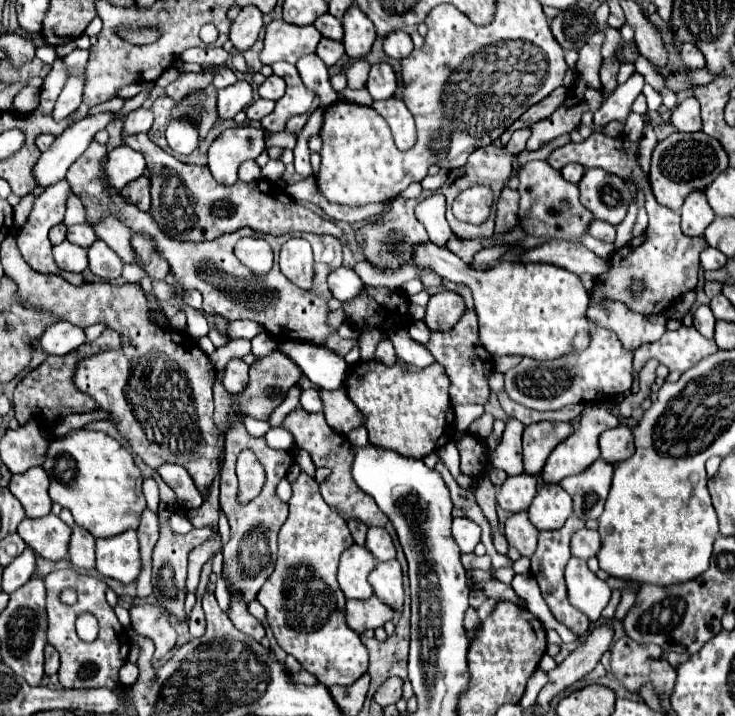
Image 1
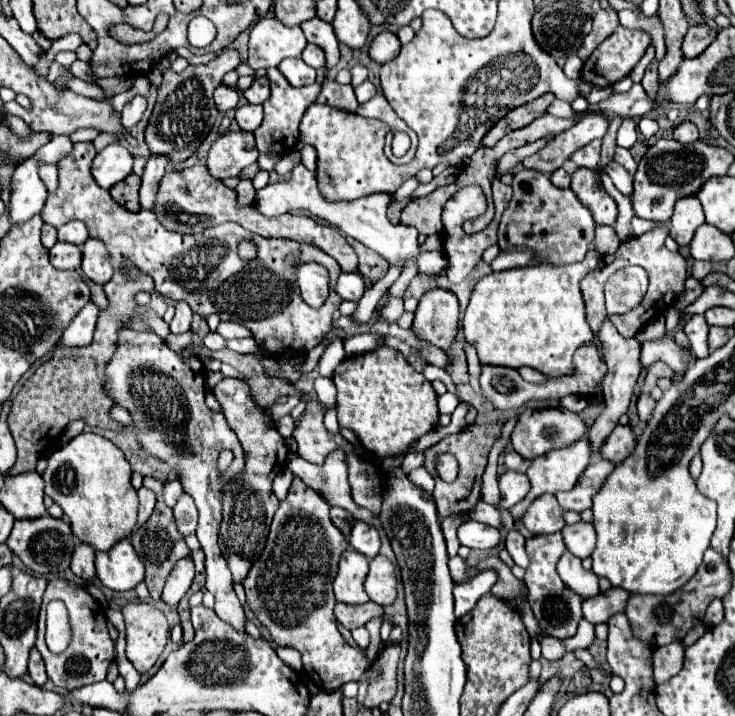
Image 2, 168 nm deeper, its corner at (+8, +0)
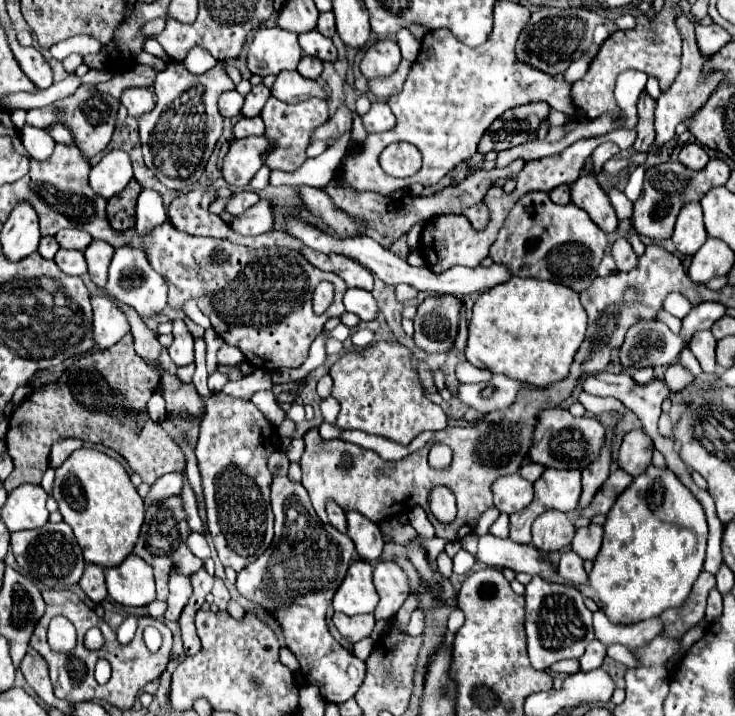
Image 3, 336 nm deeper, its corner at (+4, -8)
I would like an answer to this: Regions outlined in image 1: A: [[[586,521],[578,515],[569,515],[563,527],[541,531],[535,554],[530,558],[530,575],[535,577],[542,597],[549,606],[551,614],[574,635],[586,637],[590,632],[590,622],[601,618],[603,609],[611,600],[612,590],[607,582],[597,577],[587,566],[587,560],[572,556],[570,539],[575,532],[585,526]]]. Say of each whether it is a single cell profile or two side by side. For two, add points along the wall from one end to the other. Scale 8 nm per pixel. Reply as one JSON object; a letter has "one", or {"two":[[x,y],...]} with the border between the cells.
{"A":{"two":[[571,555],[563,569],[567,597],[587,617],[589,622]]}}

